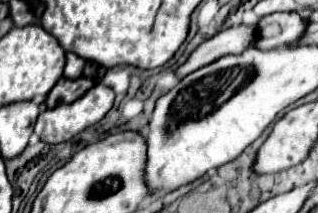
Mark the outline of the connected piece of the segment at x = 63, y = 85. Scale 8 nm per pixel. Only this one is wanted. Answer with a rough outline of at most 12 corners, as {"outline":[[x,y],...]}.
{"outline":[[60,79],[46,97],[46,109],[80,99],[94,79]]}

